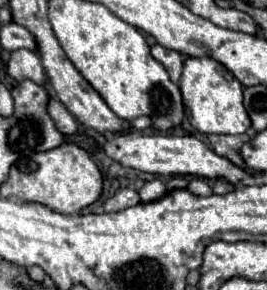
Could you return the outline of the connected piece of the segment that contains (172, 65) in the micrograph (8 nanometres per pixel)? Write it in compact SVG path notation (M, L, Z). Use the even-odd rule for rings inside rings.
M155 45L155 47L151 47L151 55L167 69L171 81L177 83L179 77L181 77L181 71L183 71L183 57L181 57L181 53L165 49L161 45Z

